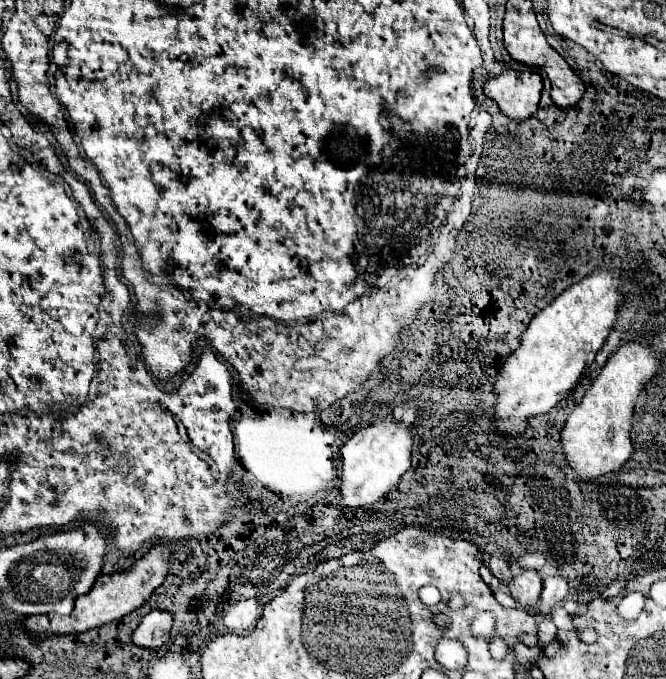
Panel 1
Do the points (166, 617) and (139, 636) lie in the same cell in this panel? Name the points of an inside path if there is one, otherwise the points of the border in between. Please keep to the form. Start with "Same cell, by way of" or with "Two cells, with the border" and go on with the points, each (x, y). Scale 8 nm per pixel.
Same cell, by way of (152, 624)

